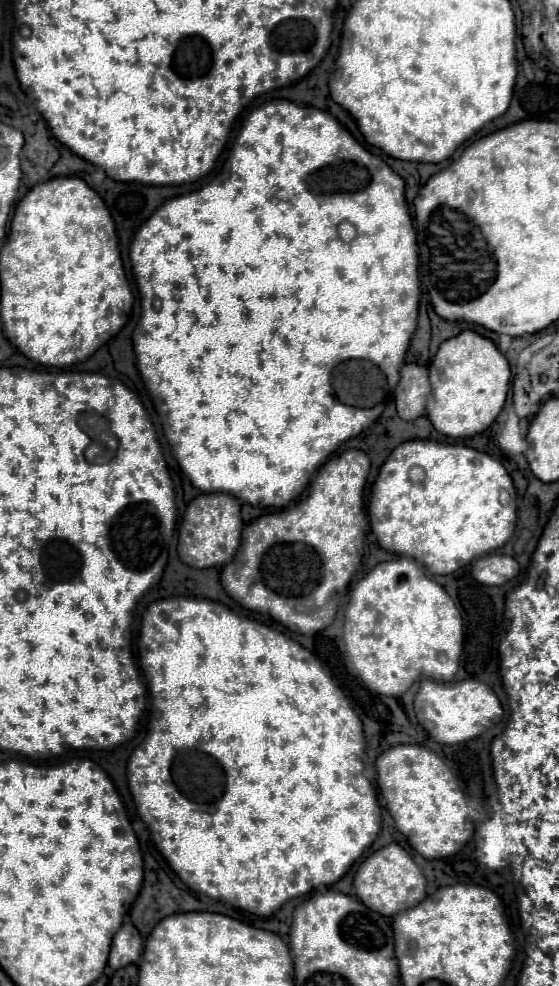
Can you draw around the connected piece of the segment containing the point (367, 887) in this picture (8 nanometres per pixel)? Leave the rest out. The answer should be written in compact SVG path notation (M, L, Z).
M390 843L372 855L368 855L356 875L354 875L354 891L356 896L368 909L374 909L376 913L384 916L395 916L400 911L406 911L414 905L418 905L426 895L426 879L420 873L418 865L412 861L412 857L398 845Z

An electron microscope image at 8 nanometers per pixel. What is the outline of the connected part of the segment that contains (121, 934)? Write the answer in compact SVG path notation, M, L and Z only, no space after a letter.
M126 921L120 927L120 931L114 935L108 967L120 969L130 963L136 963L140 957L140 951L142 951L142 937L140 937L138 929L130 921Z

